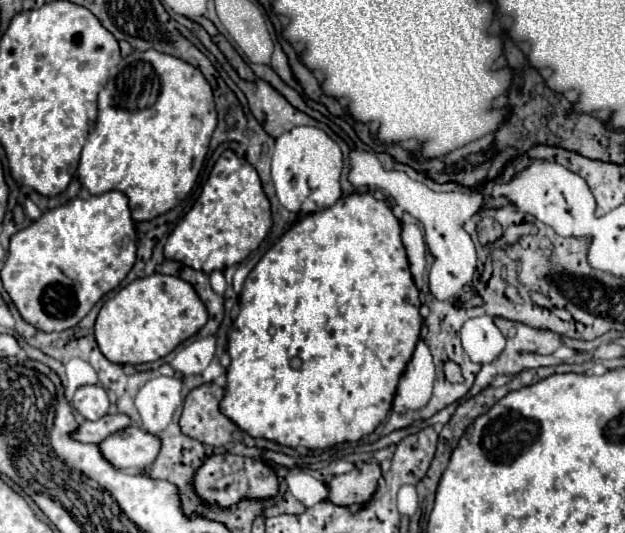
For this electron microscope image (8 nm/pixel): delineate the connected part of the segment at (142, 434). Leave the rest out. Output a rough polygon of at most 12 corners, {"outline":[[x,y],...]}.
{"outline":[[127,426],[99,444],[119,470],[147,468],[161,440]]}

